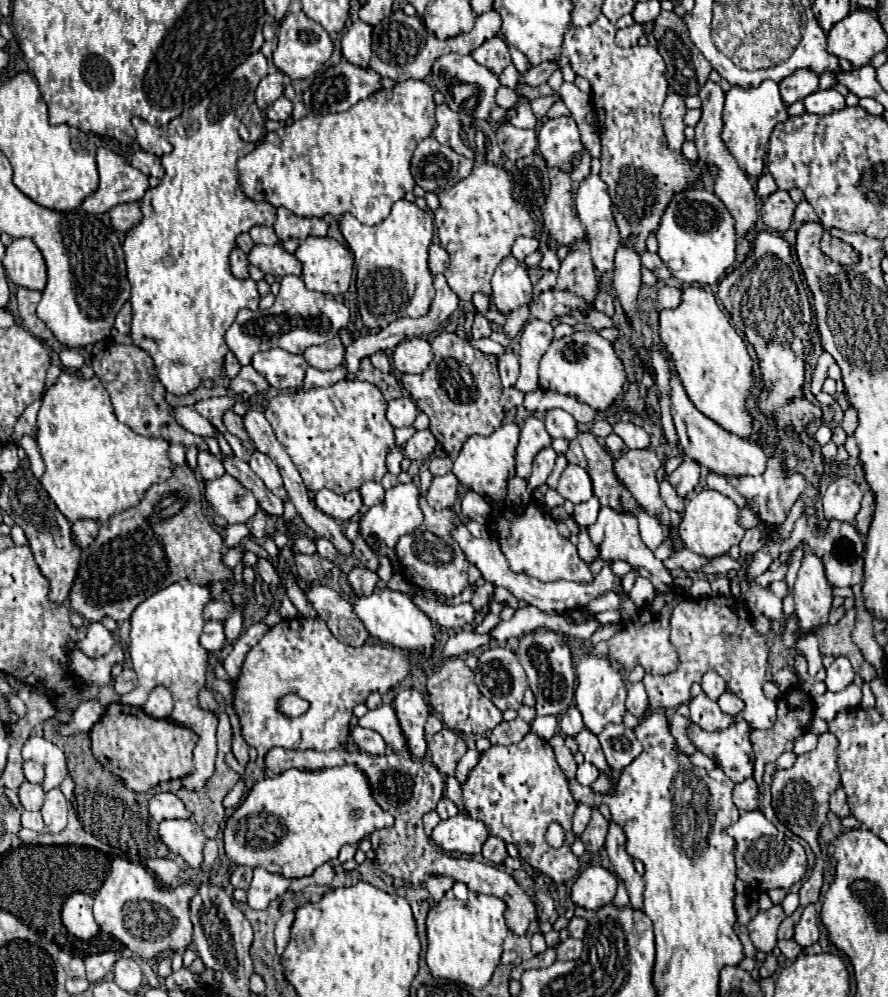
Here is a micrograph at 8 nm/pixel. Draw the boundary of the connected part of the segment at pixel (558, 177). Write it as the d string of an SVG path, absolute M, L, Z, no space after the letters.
M588 150L582 152L582 160L570 176L566 172L558 172L558 168L550 168L550 194L546 196L546 202L542 206L544 226L548 228L550 236L566 246L572 248L578 240L586 238L586 232L578 220L576 214L576 192L580 188L580 182L590 174L590 154Z

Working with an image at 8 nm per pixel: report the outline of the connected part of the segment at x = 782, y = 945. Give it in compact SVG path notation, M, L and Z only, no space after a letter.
M792 938L792 940L780 940L778 942L778 948L780 948L780 952L792 962L800 952L802 952L802 946Z

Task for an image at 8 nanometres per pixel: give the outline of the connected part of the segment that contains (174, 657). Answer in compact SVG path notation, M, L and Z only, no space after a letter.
M178 580L164 590L158 590L132 612L132 628L130 628L130 658L132 666L138 674L138 688L120 698L122 704L142 708L150 690L154 686L166 686L174 698L174 712L170 722L192 728L200 740L194 748L194 764L196 772L186 776L182 784L186 788L202 788L206 780L214 774L216 760L216 724L218 718L212 712L206 712L198 706L198 692L206 684L206 668L208 668L208 652L200 646L198 638L202 634L204 618L202 610L210 600L208 586L190 584L188 580Z

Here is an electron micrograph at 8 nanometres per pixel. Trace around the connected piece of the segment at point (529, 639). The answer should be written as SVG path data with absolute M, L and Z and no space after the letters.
M536 630L530 634L524 634L520 638L520 646L516 652L520 664L524 666L528 680L530 680L530 690L536 696L536 714L538 716L560 716L564 714L572 702L574 702L574 664L572 664L572 652L568 644L564 642L562 634L552 632L552 630Z

